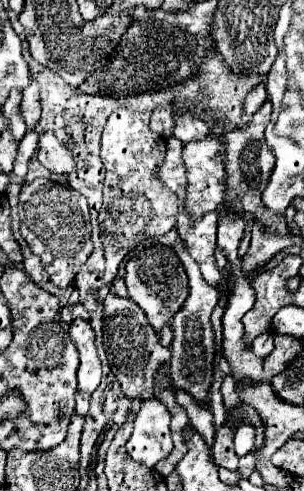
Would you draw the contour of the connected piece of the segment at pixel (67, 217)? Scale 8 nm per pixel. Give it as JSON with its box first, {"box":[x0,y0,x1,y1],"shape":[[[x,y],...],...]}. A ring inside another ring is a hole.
{"box":[20,179,94,289],"shape":[[[34,179],[34,183],[24,185],[20,193],[20,233],[24,241],[28,243],[30,251],[42,259],[42,265],[46,273],[50,275],[50,281],[66,289],[72,285],[76,273],[90,257],[94,245],[90,239],[90,215],[88,215],[88,203],[86,197],[74,191],[66,179],[52,183],[48,179]]]}

